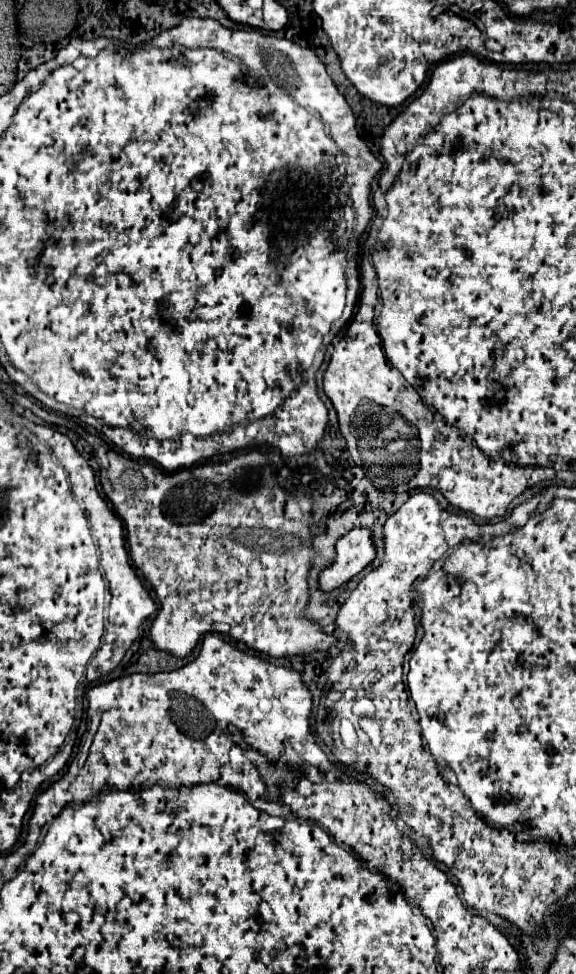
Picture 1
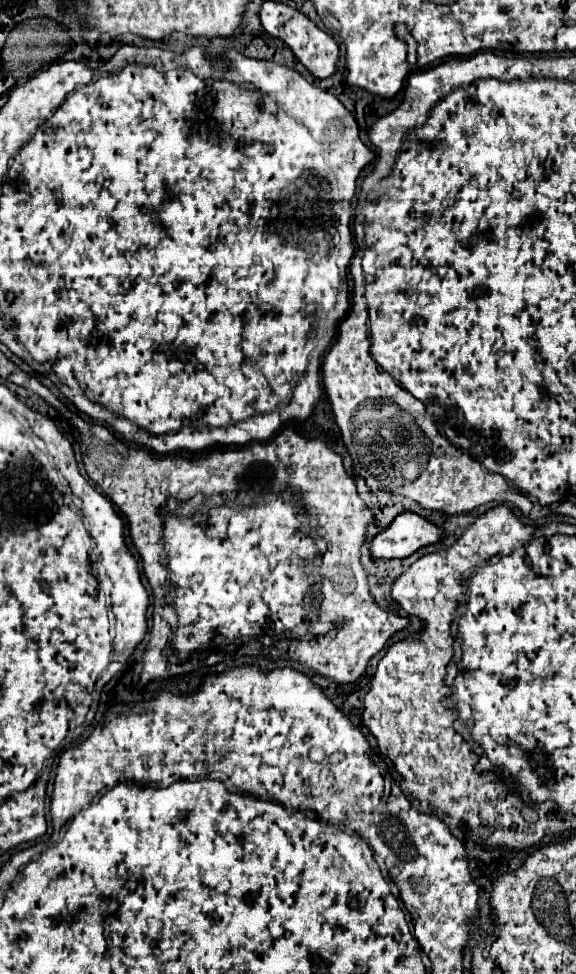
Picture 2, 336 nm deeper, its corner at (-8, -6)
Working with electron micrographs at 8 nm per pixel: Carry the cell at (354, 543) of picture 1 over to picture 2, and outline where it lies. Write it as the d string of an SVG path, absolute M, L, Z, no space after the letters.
M402 513L388 529L374 537L370 549L374 559L404 559L420 547L438 543L442 537L444 531L428 519L416 513Z

